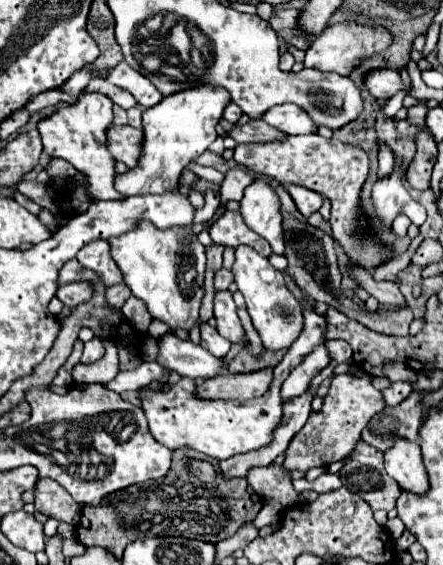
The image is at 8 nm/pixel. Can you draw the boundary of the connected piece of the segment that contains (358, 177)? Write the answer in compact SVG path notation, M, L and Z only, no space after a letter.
M320 134L286 136L286 140L274 140L274 144L238 144L234 148L234 160L252 168L254 172L268 174L280 184L300 184L310 190L328 196L332 202L332 236L344 246L348 256L364 268L378 266L386 254L372 240L358 240L356 234L366 228L366 216L358 208L360 188L368 176L368 156L362 148L344 144L334 138L322 138Z

